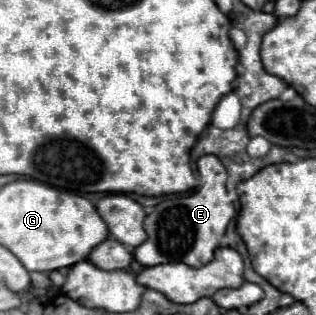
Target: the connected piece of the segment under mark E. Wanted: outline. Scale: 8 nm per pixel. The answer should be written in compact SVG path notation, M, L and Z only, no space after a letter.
M203 155L197 161L197 169L201 175L201 185L195 191L163 199L145 217L147 241L141 243L133 253L135 261L143 267L183 261L185 265L197 269L213 259L213 251L225 235L225 229L235 215L235 207L225 189L227 173L221 161L215 155Z

